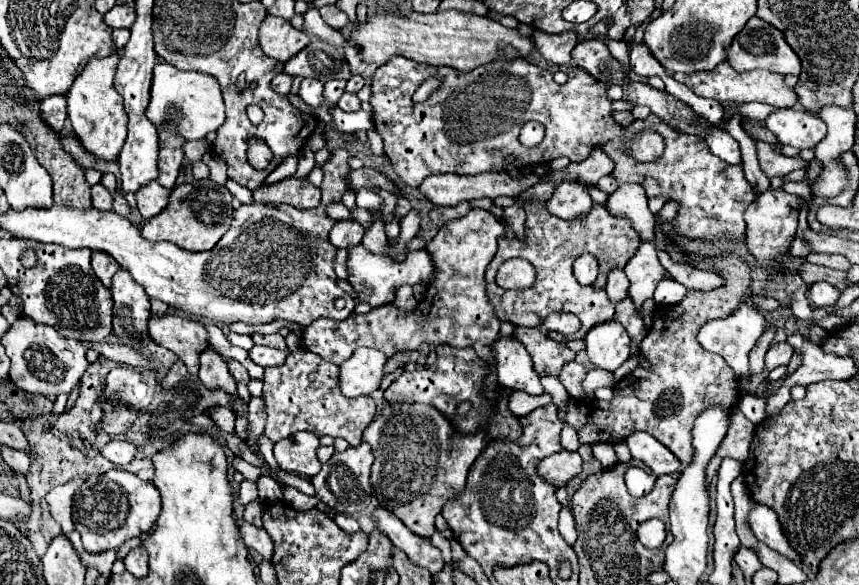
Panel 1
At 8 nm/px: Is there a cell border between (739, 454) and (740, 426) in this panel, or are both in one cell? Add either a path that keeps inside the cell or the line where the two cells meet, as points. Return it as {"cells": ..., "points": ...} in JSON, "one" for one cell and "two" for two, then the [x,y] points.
{"cells":"one","points":[[737,443]]}

